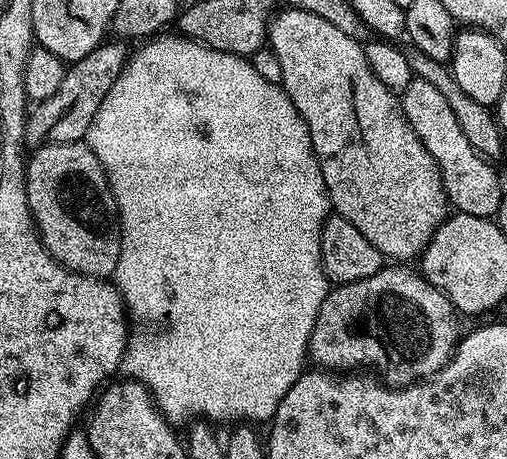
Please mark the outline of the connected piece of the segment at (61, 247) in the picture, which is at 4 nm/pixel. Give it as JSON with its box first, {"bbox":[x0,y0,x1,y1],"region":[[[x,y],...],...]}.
{"bbox":[26,141,122,279],"region":[[[82,141],[46,143],[35,151],[38,152],[35,155],[33,152],[26,164],[26,188],[30,212],[34,215],[34,225],[38,228],[42,243],[69,271],[94,275],[97,279],[113,276],[120,261],[122,224],[118,222],[118,206],[96,153],[92,153],[92,149]]]}

